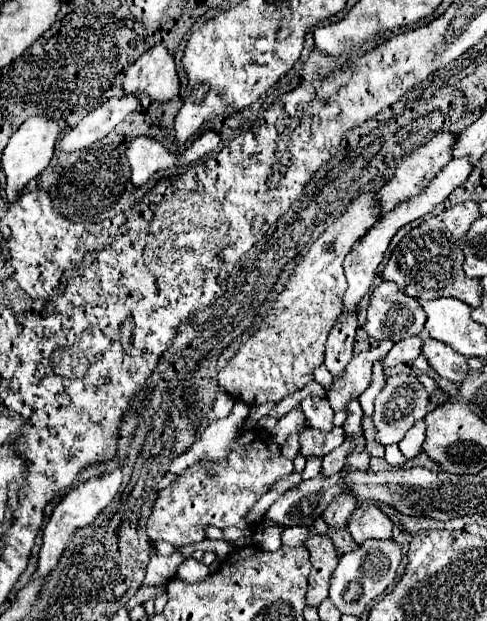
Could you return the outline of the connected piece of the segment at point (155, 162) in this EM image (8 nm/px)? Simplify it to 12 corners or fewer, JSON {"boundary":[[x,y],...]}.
{"boundary":[[151,138],[127,148],[137,188],[179,165],[176,153]]}

